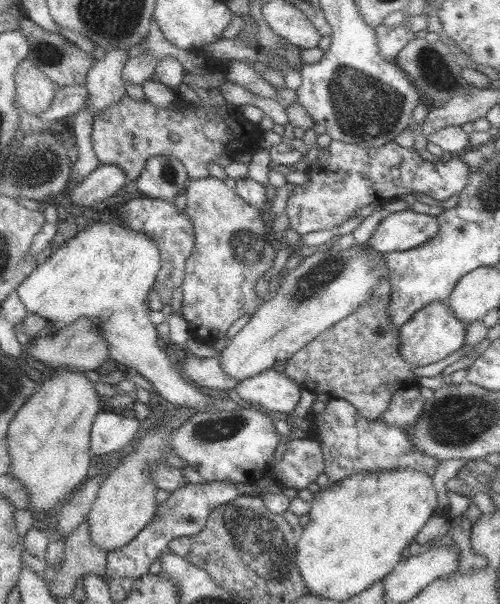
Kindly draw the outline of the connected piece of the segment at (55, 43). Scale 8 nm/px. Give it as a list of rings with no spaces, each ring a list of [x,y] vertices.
[[[26,17],[18,19],[17,30],[23,32],[23,36],[27,38],[29,42],[28,54],[25,58],[33,62],[33,65],[47,77],[51,79],[57,87],[65,87],[71,84],[84,85],[86,78],[86,71],[91,65],[91,56],[87,52],[83,52],[77,48],[75,44],[61,38],[59,34],[53,34],[46,32],[41,27],[35,25],[32,21],[29,21]]]

